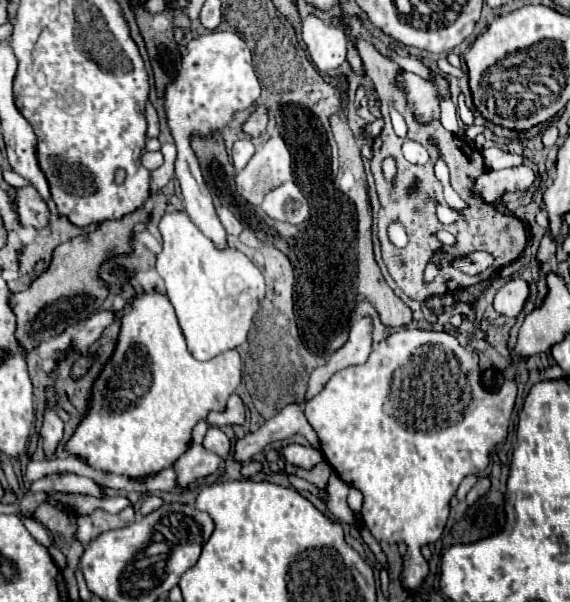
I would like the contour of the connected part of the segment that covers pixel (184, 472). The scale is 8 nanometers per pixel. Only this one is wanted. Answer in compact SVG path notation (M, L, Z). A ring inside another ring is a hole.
M189 445L189 449L173 463L173 469L177 473L177 485L183 489L189 489L195 481L213 475L221 467L221 457L215 453L205 451L201 445Z

